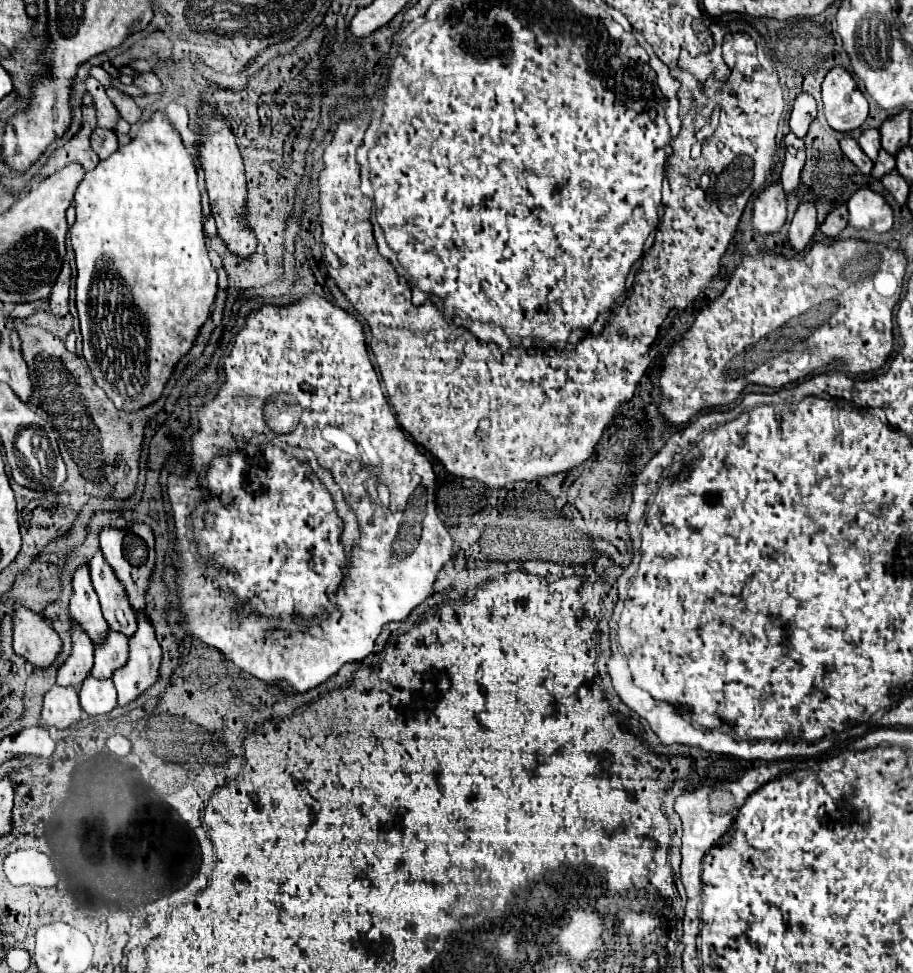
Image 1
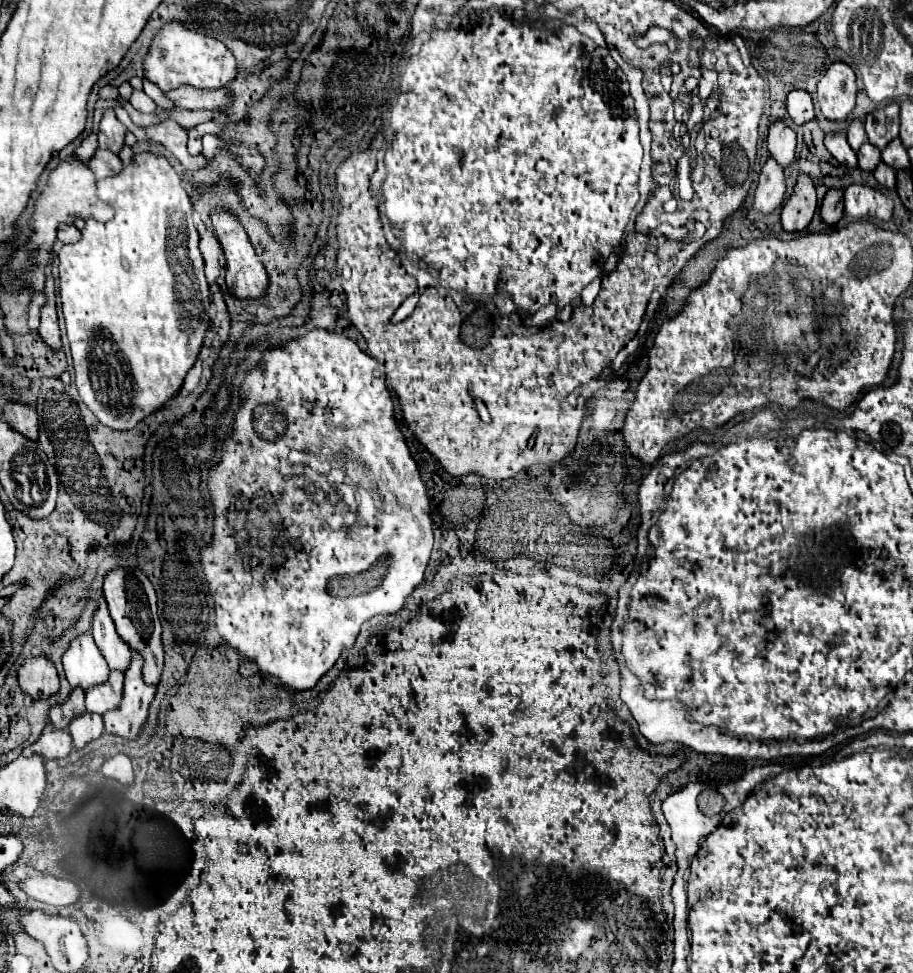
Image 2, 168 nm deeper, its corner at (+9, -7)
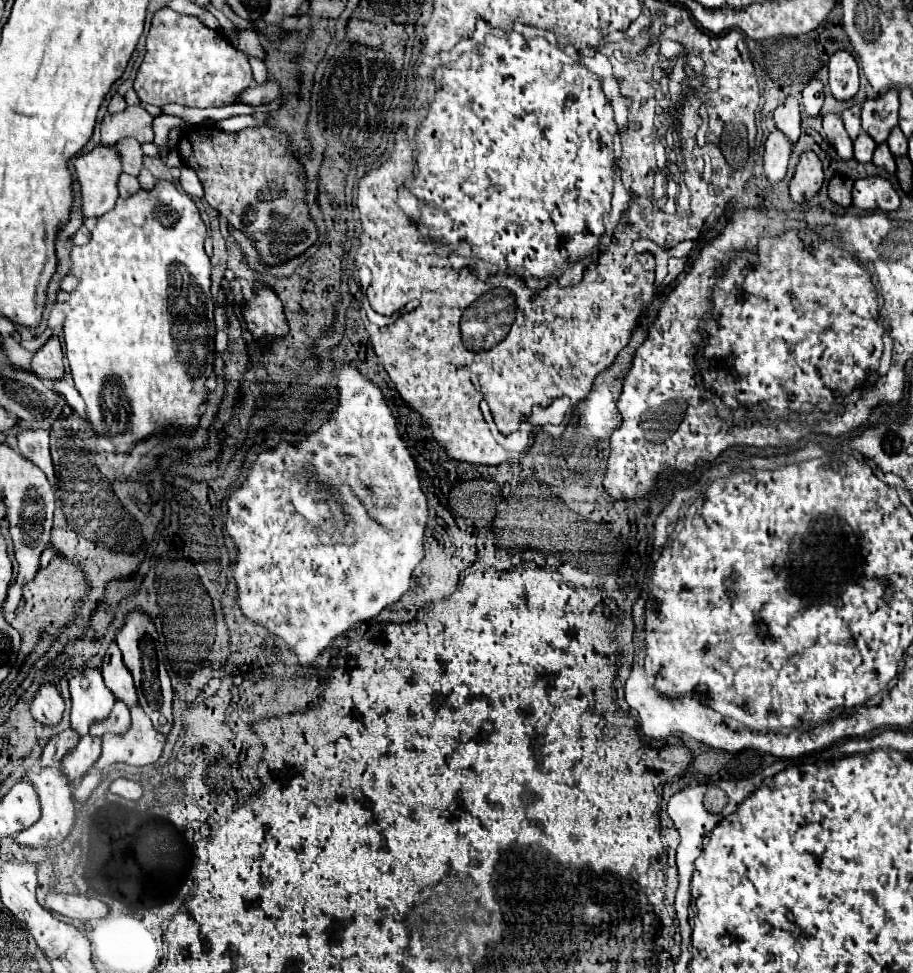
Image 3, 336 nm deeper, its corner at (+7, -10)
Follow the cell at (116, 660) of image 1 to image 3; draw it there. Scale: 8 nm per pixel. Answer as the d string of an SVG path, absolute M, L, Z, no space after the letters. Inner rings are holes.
M115 702L115 708L111 712L111 716L107 720L103 720L103 724L97 724L89 734L91 736L99 736L103 738L105 734L125 734L131 726L131 716L127 712L127 708L123 708L123 704Z

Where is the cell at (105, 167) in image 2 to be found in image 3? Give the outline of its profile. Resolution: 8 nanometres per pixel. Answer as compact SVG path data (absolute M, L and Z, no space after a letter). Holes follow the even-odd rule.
M121 174L119 178L119 196L121 198L129 198L133 196L135 192L139 192L139 180L135 176L127 176L127 174Z

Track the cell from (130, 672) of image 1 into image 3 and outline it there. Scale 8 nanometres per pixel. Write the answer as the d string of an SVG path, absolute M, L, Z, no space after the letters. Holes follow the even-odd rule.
M137 706L131 710L131 728L127 732L127 736L107 736L103 738L103 754L101 758L93 764L93 768L87 772L87 776L83 776L79 788L73 790L73 800L77 804L85 804L91 796L91 792L101 784L101 778L105 774L105 770L113 764L131 764L131 766L149 766L155 764L163 752L165 746L165 738L159 736L159 732L155 732L155 728L151 728L151 720L147 720L147 714Z

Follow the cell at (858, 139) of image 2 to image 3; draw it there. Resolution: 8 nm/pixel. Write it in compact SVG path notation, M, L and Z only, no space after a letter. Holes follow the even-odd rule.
M851 106L851 108L843 110L843 114L841 114L845 130L847 130L851 140L855 140L859 136L859 132L861 132L861 116L859 116L859 112L861 112L861 106Z

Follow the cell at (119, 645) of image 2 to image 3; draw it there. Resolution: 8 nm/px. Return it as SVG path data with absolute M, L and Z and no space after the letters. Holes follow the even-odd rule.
M117 644L109 646L101 670L103 670L103 682L113 692L115 700L121 700L127 708L133 708L137 704L135 684L133 684L131 674L127 672L127 668L123 664L123 658L119 656Z

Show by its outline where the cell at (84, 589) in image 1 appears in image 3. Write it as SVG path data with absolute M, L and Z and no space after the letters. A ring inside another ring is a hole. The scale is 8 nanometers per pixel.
M93 668L77 672L69 682L69 690L73 700L71 730L85 736L95 722L101 722L111 714L115 698L107 692L107 686L101 680L101 670Z

